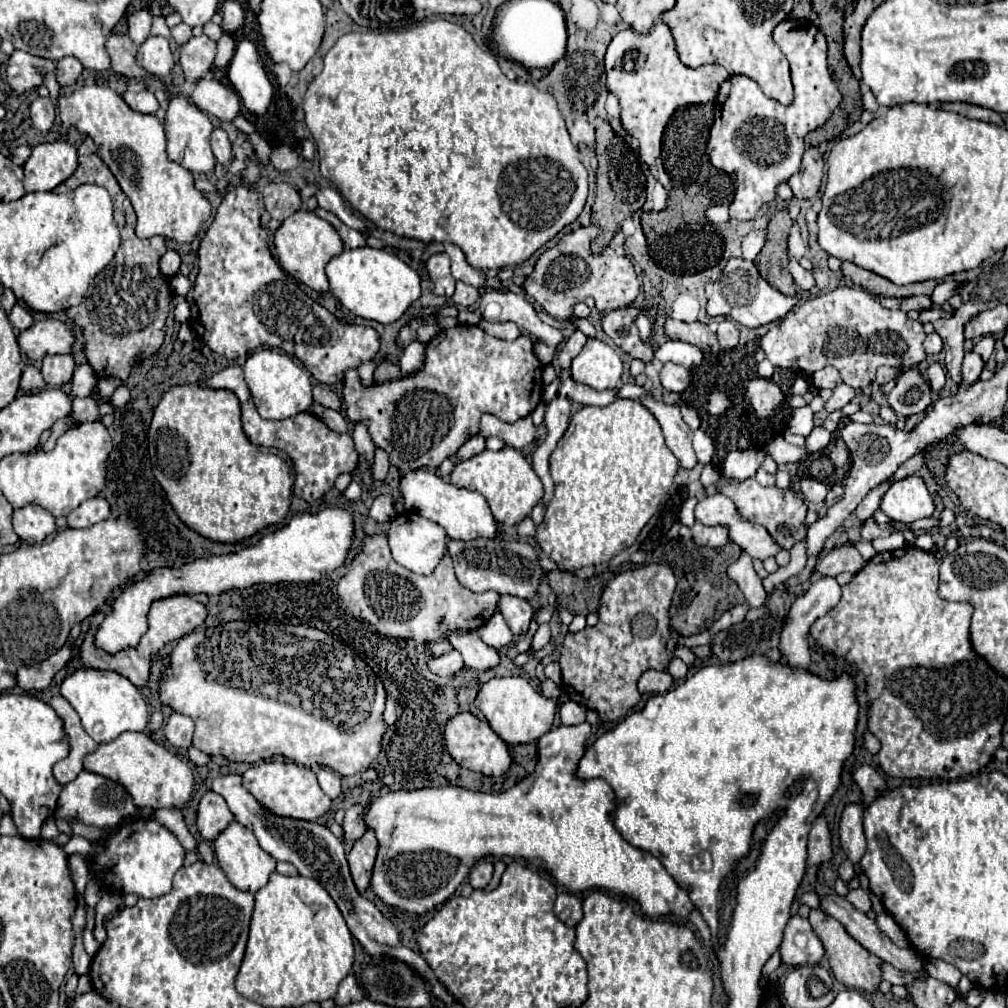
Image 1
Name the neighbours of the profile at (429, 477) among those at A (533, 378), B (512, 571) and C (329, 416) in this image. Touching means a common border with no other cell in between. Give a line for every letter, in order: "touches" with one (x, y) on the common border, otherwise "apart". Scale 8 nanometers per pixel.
A: touches (420, 468)
B: touches (472, 539)
C: apart

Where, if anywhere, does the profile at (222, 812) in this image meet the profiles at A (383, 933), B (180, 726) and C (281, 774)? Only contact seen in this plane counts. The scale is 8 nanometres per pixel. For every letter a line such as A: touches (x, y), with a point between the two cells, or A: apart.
A: touches (224, 800)
B: apart
C: apart

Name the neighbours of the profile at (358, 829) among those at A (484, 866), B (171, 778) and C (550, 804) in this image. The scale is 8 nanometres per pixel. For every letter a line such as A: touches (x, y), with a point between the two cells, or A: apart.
A: apart
B: apart
C: touches (363, 818)

